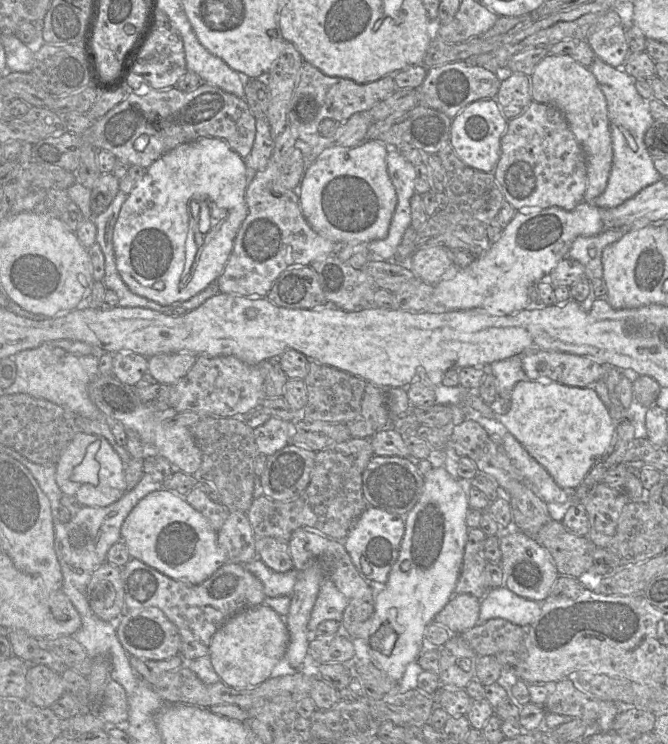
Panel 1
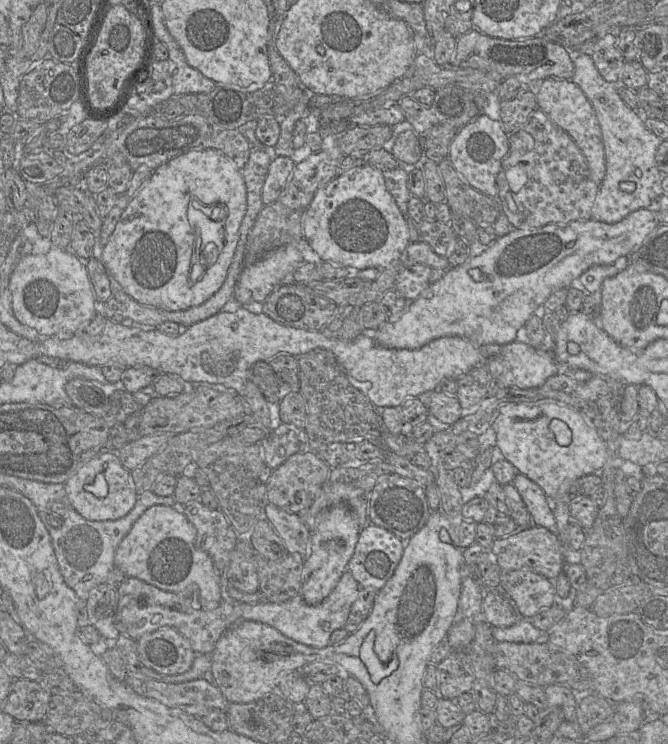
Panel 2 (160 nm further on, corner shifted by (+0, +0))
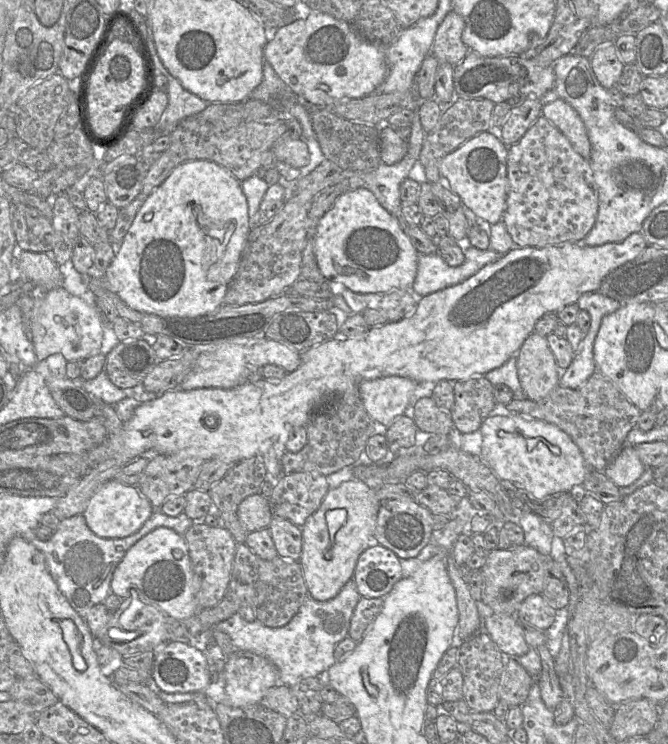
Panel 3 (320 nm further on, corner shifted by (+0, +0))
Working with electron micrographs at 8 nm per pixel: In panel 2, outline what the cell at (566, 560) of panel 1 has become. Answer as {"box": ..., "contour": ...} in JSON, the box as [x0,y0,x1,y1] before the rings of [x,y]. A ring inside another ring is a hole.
{"box":[490,524,565,582],"contour":[[[533,524],[518,528],[508,537],[495,539],[490,550],[496,556],[501,571],[527,568],[553,582],[563,571],[565,565],[562,545],[557,534]]]}

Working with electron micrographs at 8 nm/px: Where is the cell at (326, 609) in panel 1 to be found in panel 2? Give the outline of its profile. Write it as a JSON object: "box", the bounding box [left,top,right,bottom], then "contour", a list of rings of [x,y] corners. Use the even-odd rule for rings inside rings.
{"box":[222,570,361,648],"contour":[[[349,570],[344,572],[334,590],[318,605],[307,604],[300,595],[283,603],[271,603],[263,601],[259,590],[255,593],[246,593],[223,584],[223,579],[222,586],[224,595],[227,595],[226,599],[240,602],[241,619],[267,624],[294,641],[316,648],[329,646],[331,634],[345,627],[352,605],[358,598],[361,589]]]}

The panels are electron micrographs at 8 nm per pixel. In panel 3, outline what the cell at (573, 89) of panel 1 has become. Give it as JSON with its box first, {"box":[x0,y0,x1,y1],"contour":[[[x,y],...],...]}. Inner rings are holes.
{"box":[542,97,591,161],"contour":[[[558,97],[542,106],[542,115],[560,130],[581,156],[589,161],[591,144],[587,130],[584,122],[570,104]]]}

